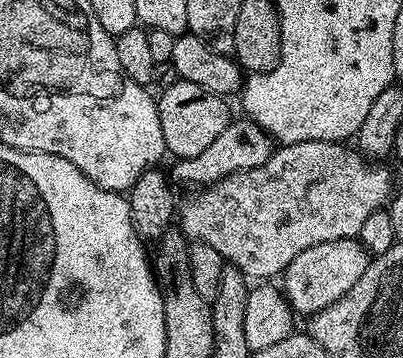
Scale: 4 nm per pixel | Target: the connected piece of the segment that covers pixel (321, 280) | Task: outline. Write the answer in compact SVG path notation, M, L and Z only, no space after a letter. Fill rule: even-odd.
M340 239L311 245L311 249L303 249L303 253L299 253L299 257L295 257L295 261L285 267L285 300L298 316L312 317L318 311L327 309L332 303L339 301L339 297L343 297L343 293L347 293L347 289L351 289L351 285L355 285L359 277L363 277L370 262L369 252L357 239Z

